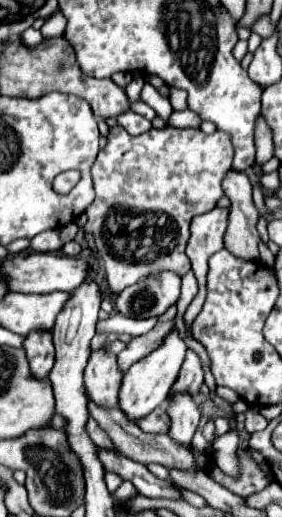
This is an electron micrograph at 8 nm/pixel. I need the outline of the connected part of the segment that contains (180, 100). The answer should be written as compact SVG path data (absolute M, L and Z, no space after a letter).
M169 87L171 95L169 95L169 101L173 105L175 111L183 111L187 109L187 93L183 89L177 89L177 87Z

